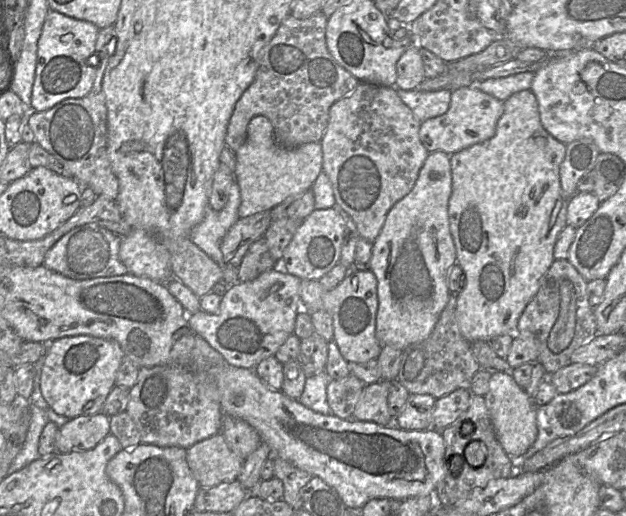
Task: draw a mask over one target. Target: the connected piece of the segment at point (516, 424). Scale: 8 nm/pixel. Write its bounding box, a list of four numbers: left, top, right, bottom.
[484,372,538,456]

